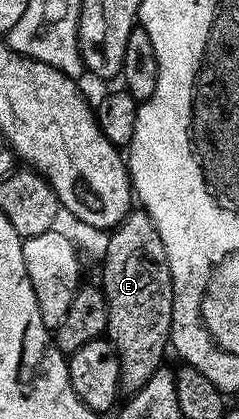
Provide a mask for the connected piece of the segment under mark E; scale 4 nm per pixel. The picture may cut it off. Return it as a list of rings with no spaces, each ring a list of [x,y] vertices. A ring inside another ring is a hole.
[[[133,208],[107,237],[102,280],[108,304],[106,337],[118,351],[121,390],[131,395],[146,387],[146,379],[165,364],[164,352],[169,352],[172,336],[174,287],[162,235],[143,209]]]

